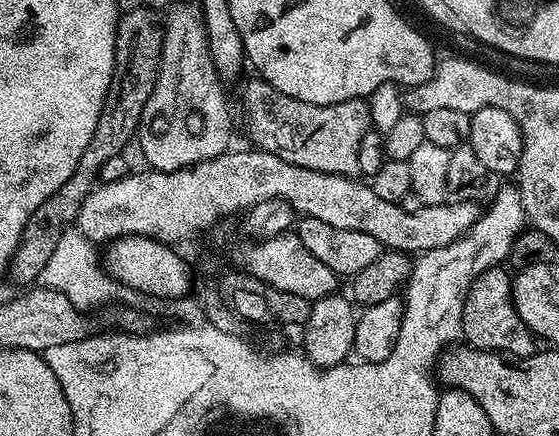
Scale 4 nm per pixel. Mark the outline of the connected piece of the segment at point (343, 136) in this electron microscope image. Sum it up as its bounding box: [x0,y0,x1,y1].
[240,79,371,177]

